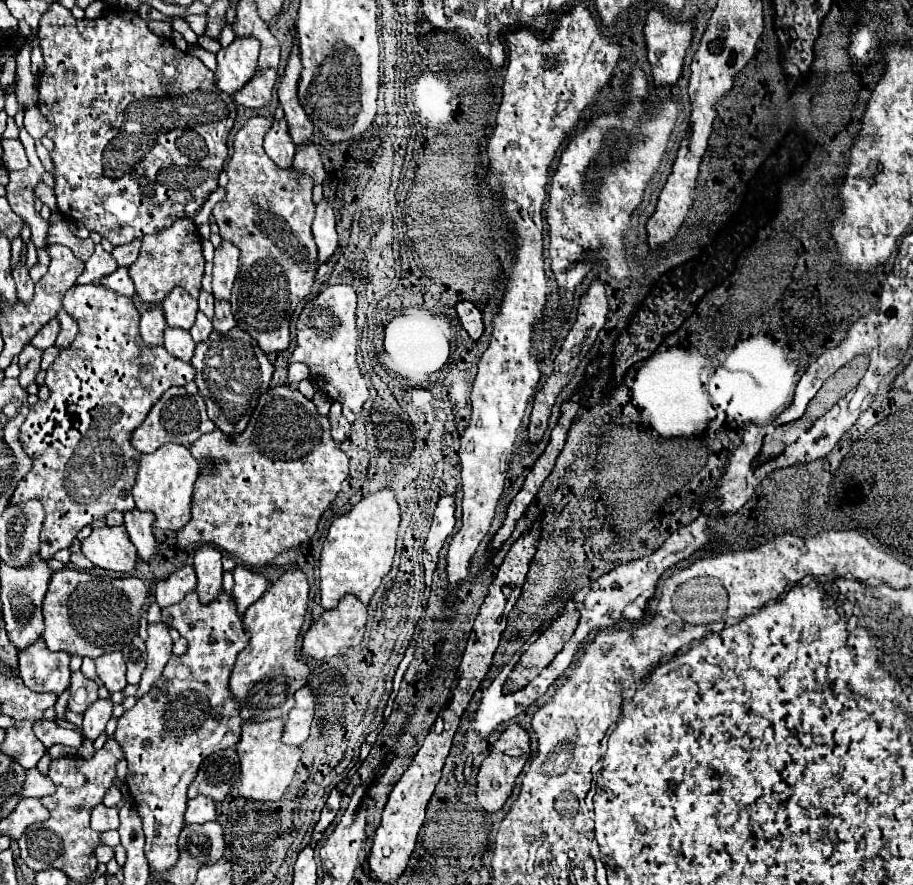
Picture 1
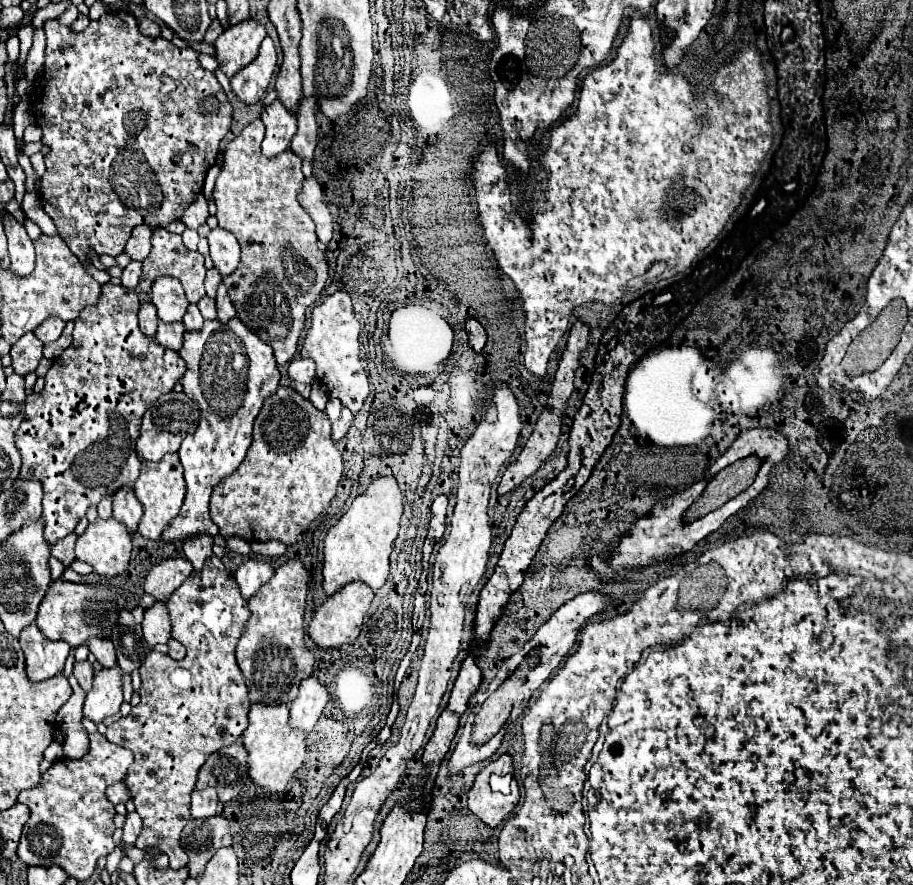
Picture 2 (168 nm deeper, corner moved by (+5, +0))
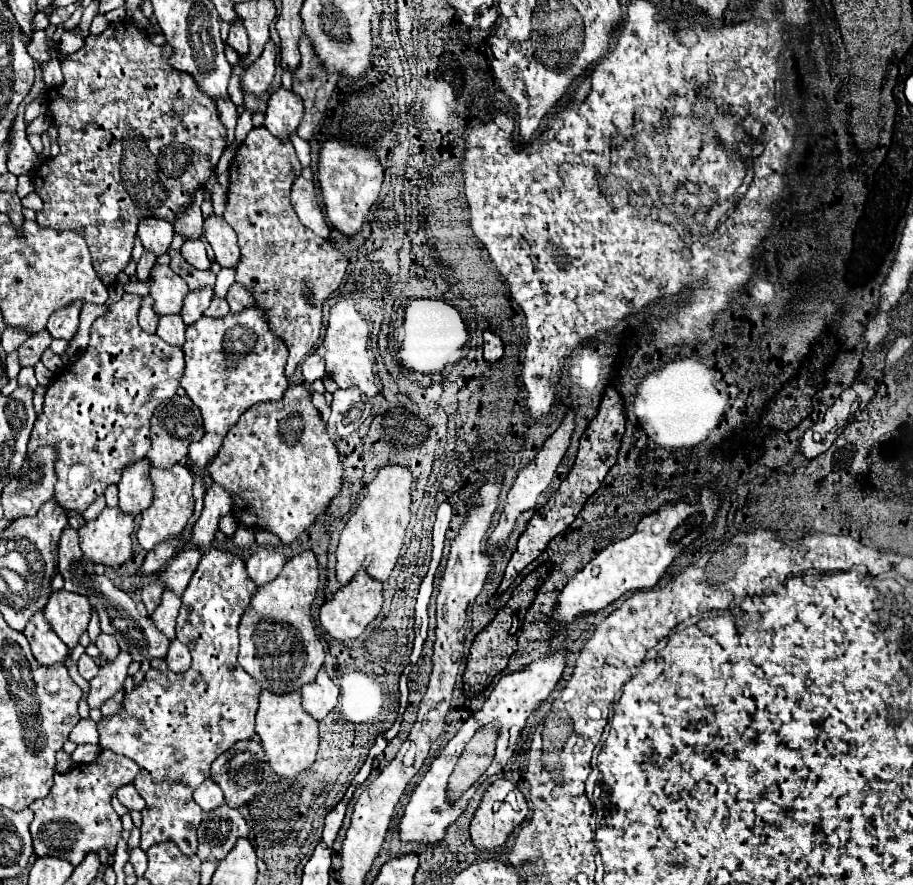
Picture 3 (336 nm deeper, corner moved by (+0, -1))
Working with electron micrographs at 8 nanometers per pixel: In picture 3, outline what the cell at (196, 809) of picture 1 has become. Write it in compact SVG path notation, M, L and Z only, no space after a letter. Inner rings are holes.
M207 778L207 780L193 792L193 800L195 800L205 812L209 812L211 808L217 808L219 804L225 802L223 790L221 790L211 778Z

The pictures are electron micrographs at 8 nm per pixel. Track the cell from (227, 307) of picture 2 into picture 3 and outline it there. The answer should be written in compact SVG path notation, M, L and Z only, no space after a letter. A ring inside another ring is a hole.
M235 282L235 284L231 286L229 294L227 294L227 302L229 302L229 306L231 306L231 312L241 312L243 308L249 308L253 300L255 300L255 298L253 298L251 290L249 290L247 286L239 284L239 282Z

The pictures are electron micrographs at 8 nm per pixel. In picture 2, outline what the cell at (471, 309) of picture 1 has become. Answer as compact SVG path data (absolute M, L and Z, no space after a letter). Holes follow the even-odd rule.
M468 317L466 319L466 333L468 333L468 339L470 339L470 347L474 351L480 351L484 347L484 343L486 343L484 327L474 317Z

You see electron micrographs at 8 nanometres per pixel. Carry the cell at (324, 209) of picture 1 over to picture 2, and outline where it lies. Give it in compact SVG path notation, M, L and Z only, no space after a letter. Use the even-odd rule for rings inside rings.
M312 177L304 181L304 189L298 195L302 207L310 213L310 217L316 223L316 235L322 245L328 245L332 239L332 215L324 203L324 191L320 183Z

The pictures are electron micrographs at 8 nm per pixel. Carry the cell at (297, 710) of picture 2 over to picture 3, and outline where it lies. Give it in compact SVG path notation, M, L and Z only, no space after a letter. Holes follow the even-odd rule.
M321 668L319 674L315 676L315 682L311 684L303 684L301 688L301 696L303 696L303 708L315 718L315 720L323 720L333 708L335 708L335 694L337 694L337 686L331 684L333 680L329 680L327 672Z

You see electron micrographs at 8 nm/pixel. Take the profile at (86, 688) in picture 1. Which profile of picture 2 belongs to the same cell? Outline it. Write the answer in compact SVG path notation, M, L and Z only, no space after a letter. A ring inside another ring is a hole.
M88 661L82 663L74 663L74 677L78 679L78 685L88 693L92 687L92 679L94 679L94 671L92 665Z

